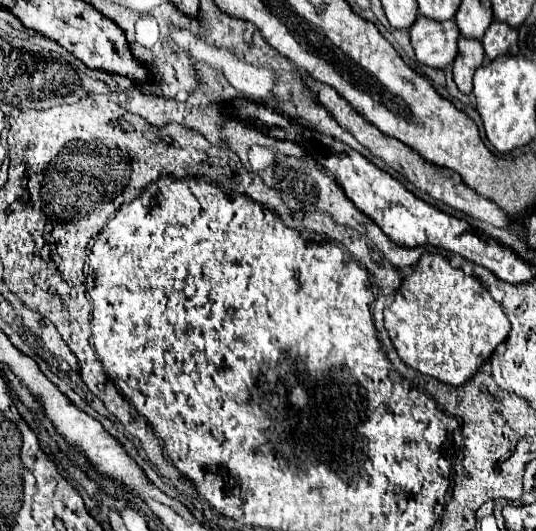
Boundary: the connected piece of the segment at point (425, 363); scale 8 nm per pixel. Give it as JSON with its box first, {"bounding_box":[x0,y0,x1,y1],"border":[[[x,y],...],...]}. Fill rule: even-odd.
{"bounding_box":[385,253,511,387],"border":[[[425,253],[417,261],[413,273],[401,281],[393,303],[385,309],[385,329],[407,367],[457,387],[471,379],[475,371],[491,357],[495,347],[505,341],[511,325],[501,305],[489,297],[487,289],[481,287],[477,277],[467,277],[461,269],[451,267],[449,261],[437,253]]]}

